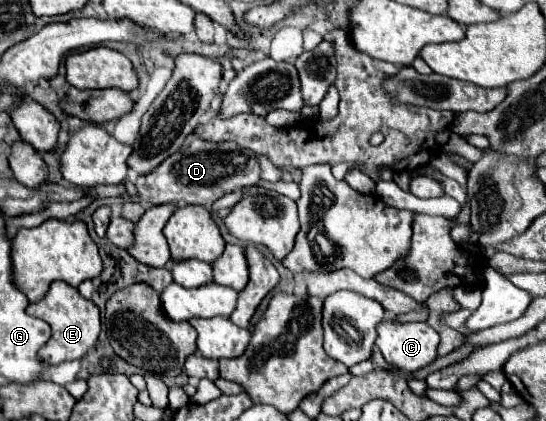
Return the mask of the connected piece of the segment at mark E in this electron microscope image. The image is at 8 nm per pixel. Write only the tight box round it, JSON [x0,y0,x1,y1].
[26,281,100,365]

